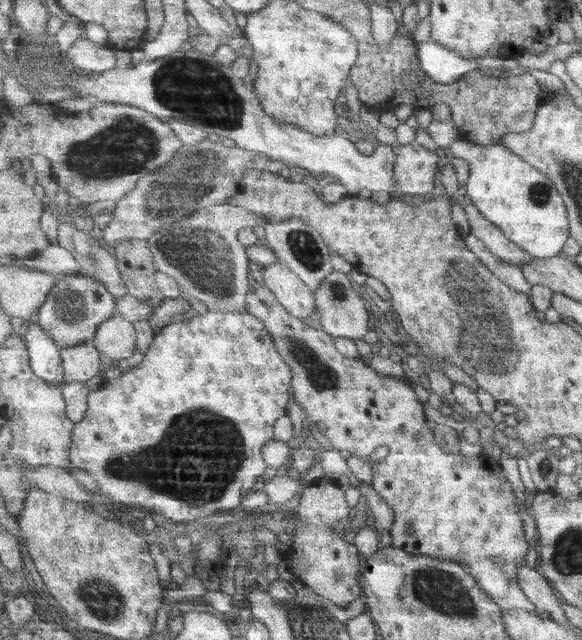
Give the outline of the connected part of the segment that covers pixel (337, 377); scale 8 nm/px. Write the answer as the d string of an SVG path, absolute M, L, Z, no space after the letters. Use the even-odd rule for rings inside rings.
M254 284L247 300L247 312L261 319L273 336L278 354L293 370L292 396L306 411L306 417L330 440L338 450L347 450L362 459L369 460L371 485L393 508L395 520L390 530L392 543L414 554L433 555L439 559L452 559L467 568L478 584L503 609L522 609L534 612L536 605L522 590L518 571L526 564L530 544L524 534L524 518L498 461L481 453L475 457L447 453L434 437L434 431L426 426L423 402L418 400L410 381L391 375L382 375L364 366L360 359L342 355L335 346L333 336L320 328L312 328L293 316L277 300L277 296L265 284ZM412 527L412 533L408 528Z

